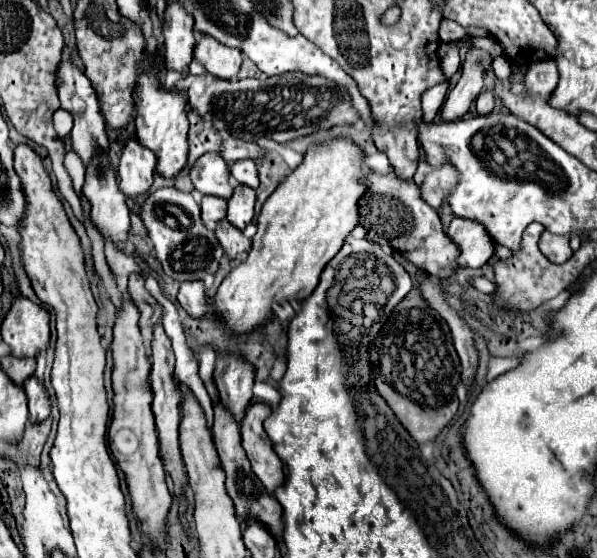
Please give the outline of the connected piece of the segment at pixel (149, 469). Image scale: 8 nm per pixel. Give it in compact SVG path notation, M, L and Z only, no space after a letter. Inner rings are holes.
M123 293L123 303L117 309L115 325L113 325L113 421L109 427L109 447L115 455L119 467L125 471L125 479L129 485L133 511L141 521L141 531L151 541L165 541L165 519L171 507L171 493L165 483L163 461L159 457L159 441L155 419L151 411L151 389L149 389L149 351L145 347L141 329L139 329L139 311L129 293Z

